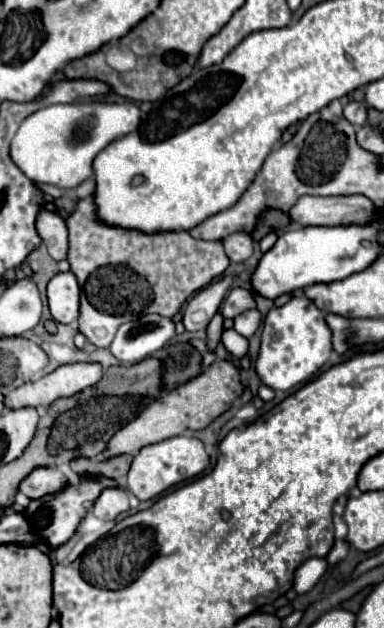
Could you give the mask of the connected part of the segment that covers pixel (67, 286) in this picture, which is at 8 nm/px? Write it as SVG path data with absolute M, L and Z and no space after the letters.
M58 273L48 283L48 305L54 321L74 323L78 319L78 281L74 273Z

